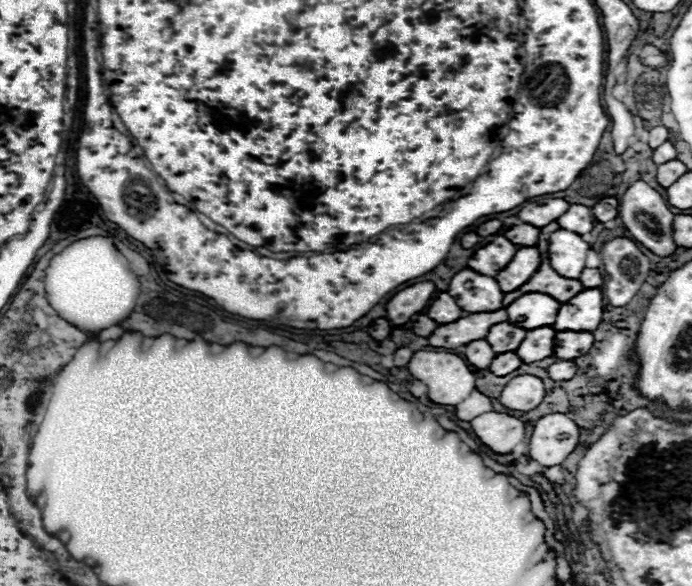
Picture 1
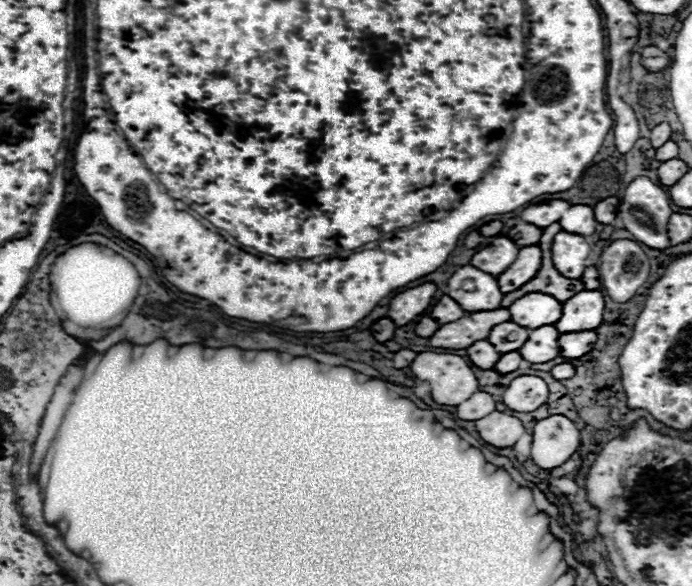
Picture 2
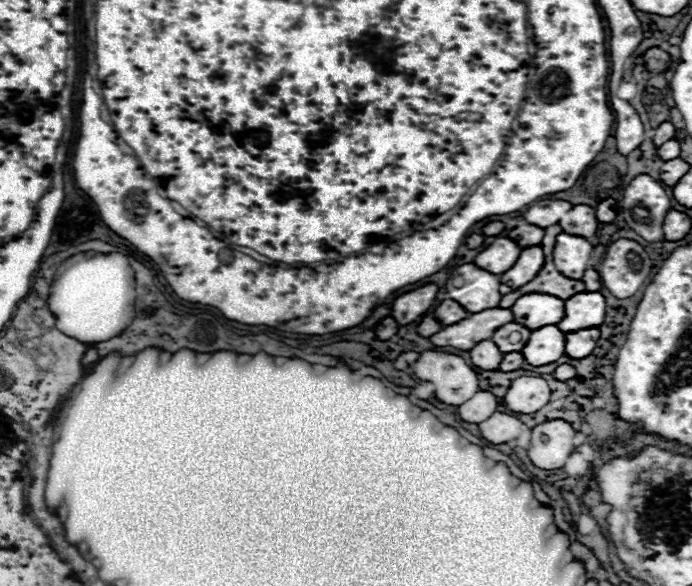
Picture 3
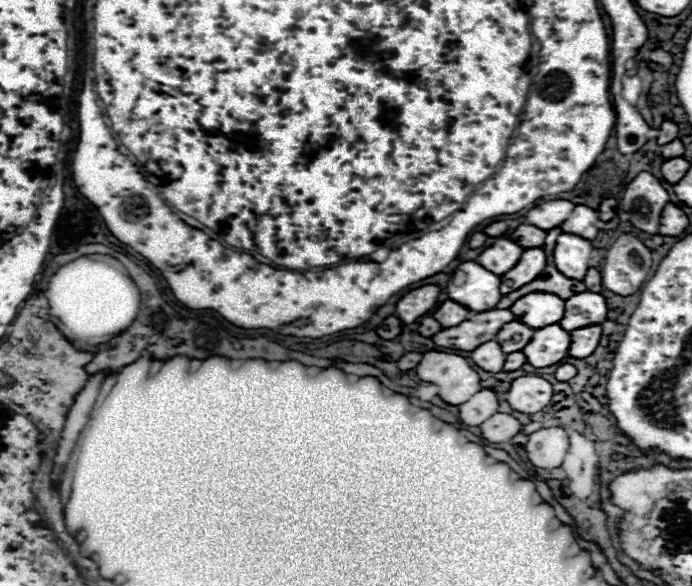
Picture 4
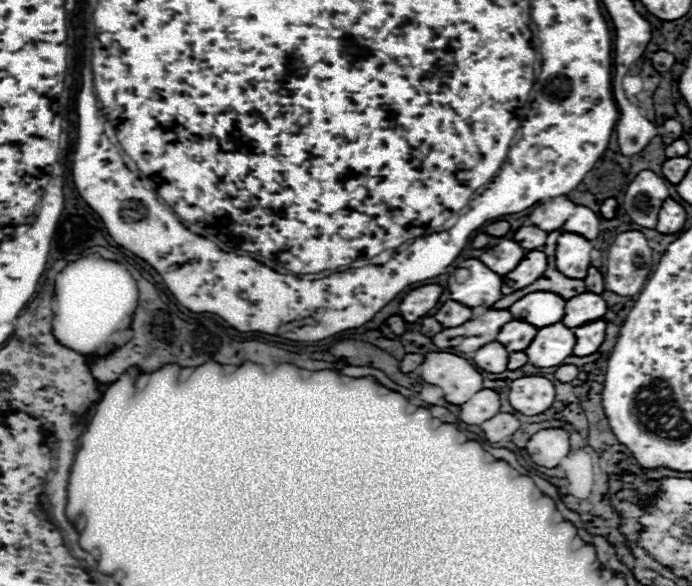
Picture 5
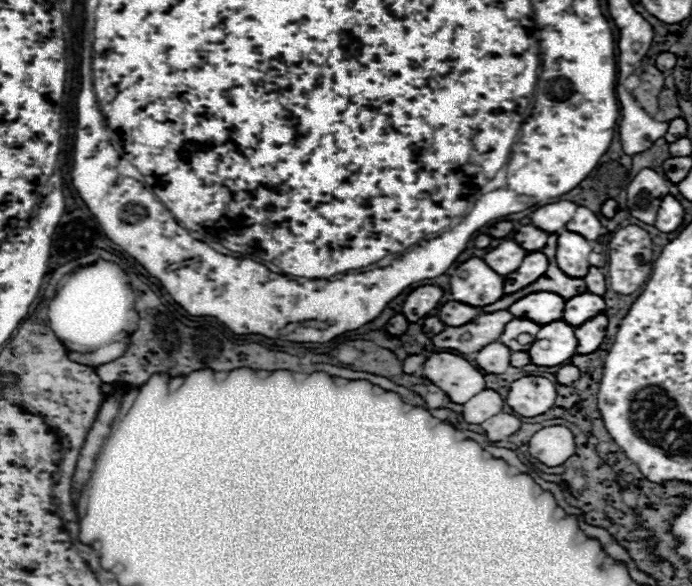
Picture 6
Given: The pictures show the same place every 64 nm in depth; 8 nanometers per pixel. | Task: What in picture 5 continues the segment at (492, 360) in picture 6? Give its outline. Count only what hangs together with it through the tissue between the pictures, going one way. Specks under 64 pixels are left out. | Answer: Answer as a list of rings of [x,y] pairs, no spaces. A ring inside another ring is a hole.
[[[490,342],[474,352],[474,362],[486,372],[500,374],[500,372],[506,372],[508,352],[500,342]]]

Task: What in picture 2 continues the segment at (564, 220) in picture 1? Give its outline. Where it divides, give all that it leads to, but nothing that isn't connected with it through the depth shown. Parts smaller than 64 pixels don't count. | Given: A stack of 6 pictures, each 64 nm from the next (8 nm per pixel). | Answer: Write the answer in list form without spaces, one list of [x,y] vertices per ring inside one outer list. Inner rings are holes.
[[[570,206],[570,210],[560,218],[560,226],[572,234],[590,236],[596,230],[598,222],[590,206]]]

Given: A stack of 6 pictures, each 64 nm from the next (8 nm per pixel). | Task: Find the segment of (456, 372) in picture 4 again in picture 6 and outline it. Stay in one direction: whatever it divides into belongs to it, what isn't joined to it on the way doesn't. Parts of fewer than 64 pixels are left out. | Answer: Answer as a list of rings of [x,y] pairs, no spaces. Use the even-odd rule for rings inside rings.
[[[434,352],[422,368],[424,378],[442,388],[456,404],[464,404],[486,388],[484,376],[468,360],[448,352]]]

